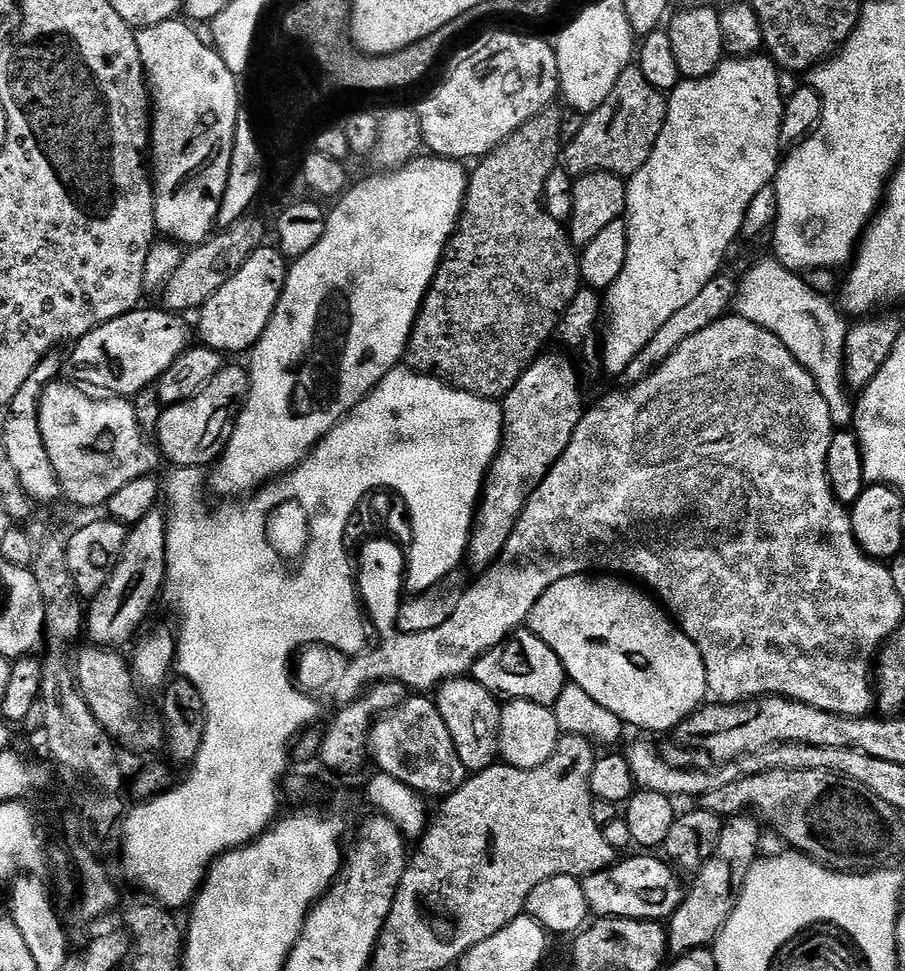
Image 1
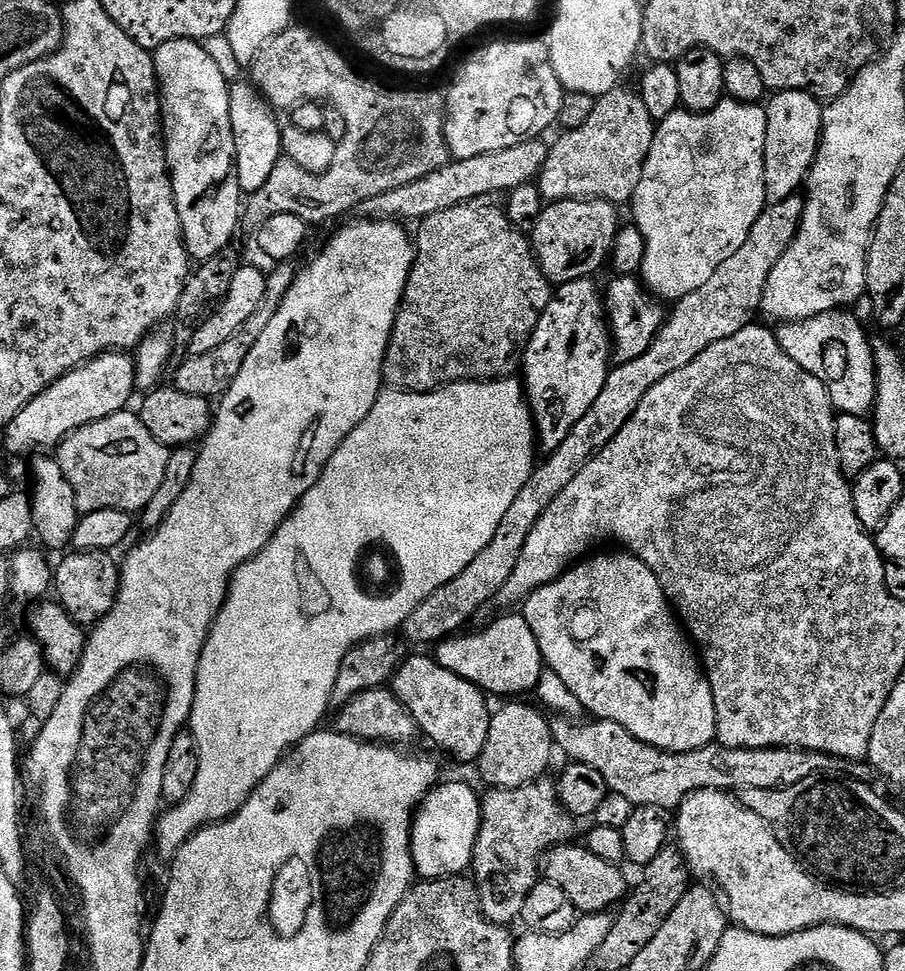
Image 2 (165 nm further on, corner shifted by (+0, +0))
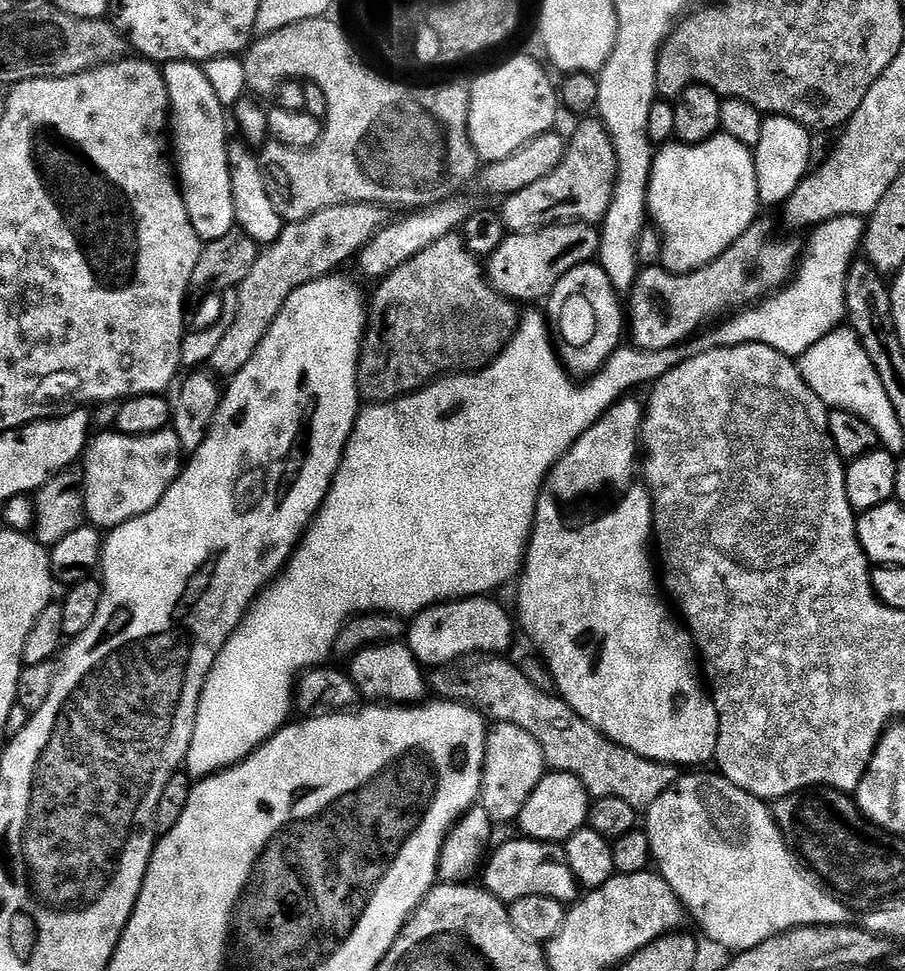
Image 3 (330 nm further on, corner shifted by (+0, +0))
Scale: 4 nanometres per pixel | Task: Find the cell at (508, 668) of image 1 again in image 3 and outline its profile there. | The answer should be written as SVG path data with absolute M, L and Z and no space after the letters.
M470 596L470 597L467 597L467 598L462 599L462 600L449 600L449 601L442 603L442 604L430 605L430 607L428 607L426 610L422 610L416 616L411 617L410 623L407 625L407 628L406 628L406 643L407 643L408 648L411 650L411 652L413 652L413 654L415 654L416 659L420 661L421 665L424 665L424 666L447 666L447 665L456 663L456 661L458 661L458 660L462 660L465 658L471 658L474 656L479 656L481 654L504 654L504 653L507 653L507 651L506 651L507 648L510 647L512 644L512 624L513 624L513 628L514 628L514 620L513 620L513 617L512 617L512 620L510 617L508 617L507 610L504 609L503 606L500 605L498 601L492 600L492 599L496 599L496 598L489 598L488 596Z

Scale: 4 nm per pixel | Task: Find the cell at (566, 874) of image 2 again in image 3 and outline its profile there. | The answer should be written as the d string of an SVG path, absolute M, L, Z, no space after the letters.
M519 839L506 841L496 853L493 851L487 857L482 868L482 884L486 891L505 902L531 896L545 896L571 906L581 899L580 883L574 878L570 862L561 845L541 840Z

